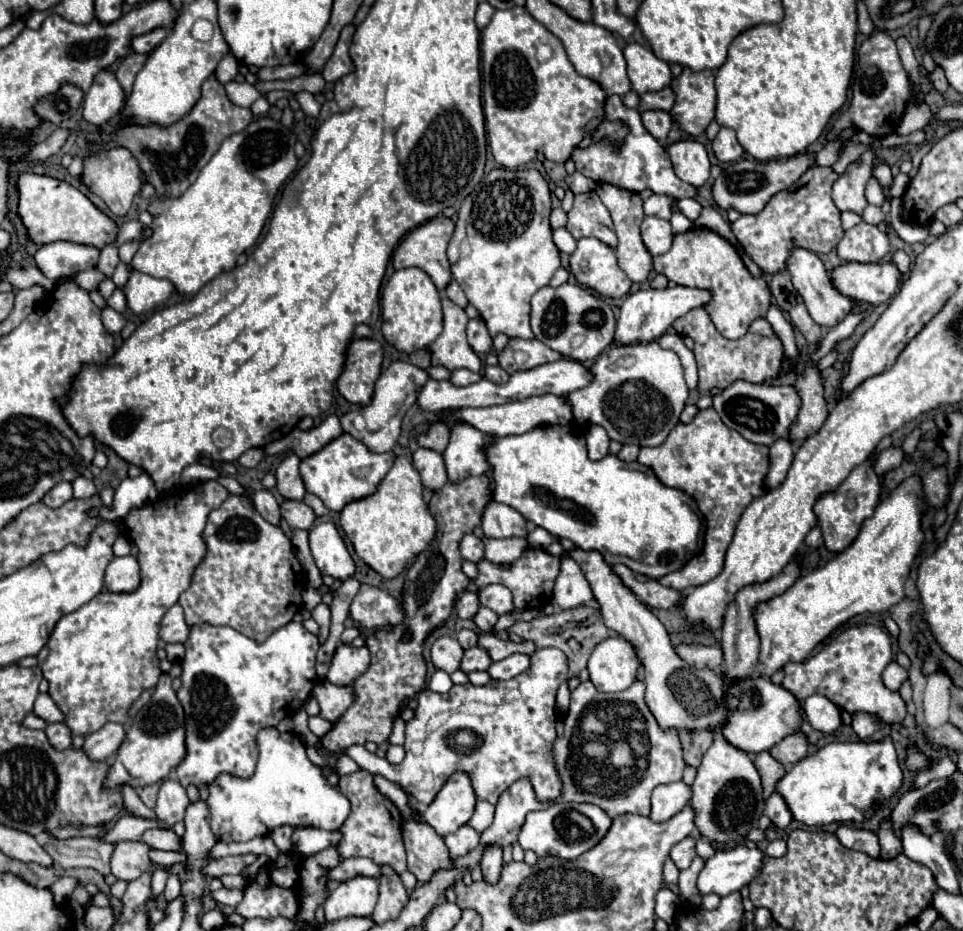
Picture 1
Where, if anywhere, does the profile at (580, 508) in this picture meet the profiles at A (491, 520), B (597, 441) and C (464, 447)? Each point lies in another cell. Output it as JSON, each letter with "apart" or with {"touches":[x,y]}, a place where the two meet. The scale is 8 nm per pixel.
{"A":{"touches":[511,507]},"B":{"touches":[587,450]},"C":{"touches":[486,455]}}

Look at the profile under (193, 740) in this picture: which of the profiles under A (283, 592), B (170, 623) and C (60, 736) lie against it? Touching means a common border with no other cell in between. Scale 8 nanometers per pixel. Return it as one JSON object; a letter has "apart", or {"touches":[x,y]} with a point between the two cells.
{"A":{"touches":[241,631]},"B":{"touches":[188,635]},"C":"apart"}

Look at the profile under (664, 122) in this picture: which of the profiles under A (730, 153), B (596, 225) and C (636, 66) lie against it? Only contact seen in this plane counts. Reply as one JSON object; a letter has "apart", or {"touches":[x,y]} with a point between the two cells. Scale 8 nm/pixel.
{"A":"apart","B":"apart","C":"apart"}

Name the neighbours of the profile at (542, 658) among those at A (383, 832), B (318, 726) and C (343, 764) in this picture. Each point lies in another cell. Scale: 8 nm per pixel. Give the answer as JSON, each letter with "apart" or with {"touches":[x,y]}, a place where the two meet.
{"A":{"touches":[367,771]},"B":{"touches":[312,731]},"C":{"touches":[351,758]}}

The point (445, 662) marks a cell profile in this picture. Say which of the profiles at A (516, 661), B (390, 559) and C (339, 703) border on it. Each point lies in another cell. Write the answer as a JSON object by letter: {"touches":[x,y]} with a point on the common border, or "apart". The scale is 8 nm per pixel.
{"A":"apart","B":"apart","C":"apart"}

